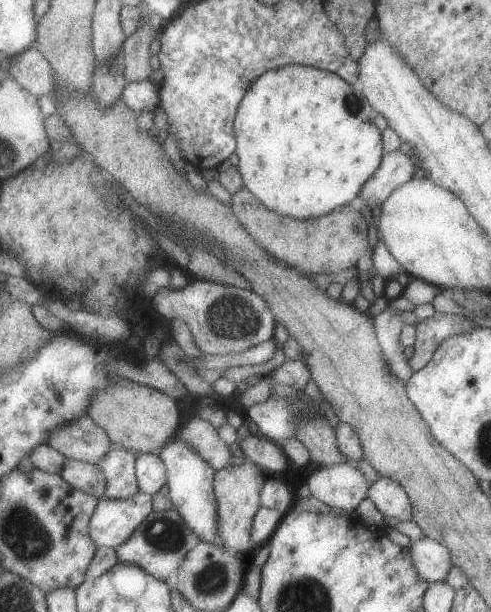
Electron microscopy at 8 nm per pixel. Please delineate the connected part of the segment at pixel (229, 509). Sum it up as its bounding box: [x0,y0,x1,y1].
[214,458,268,555]

